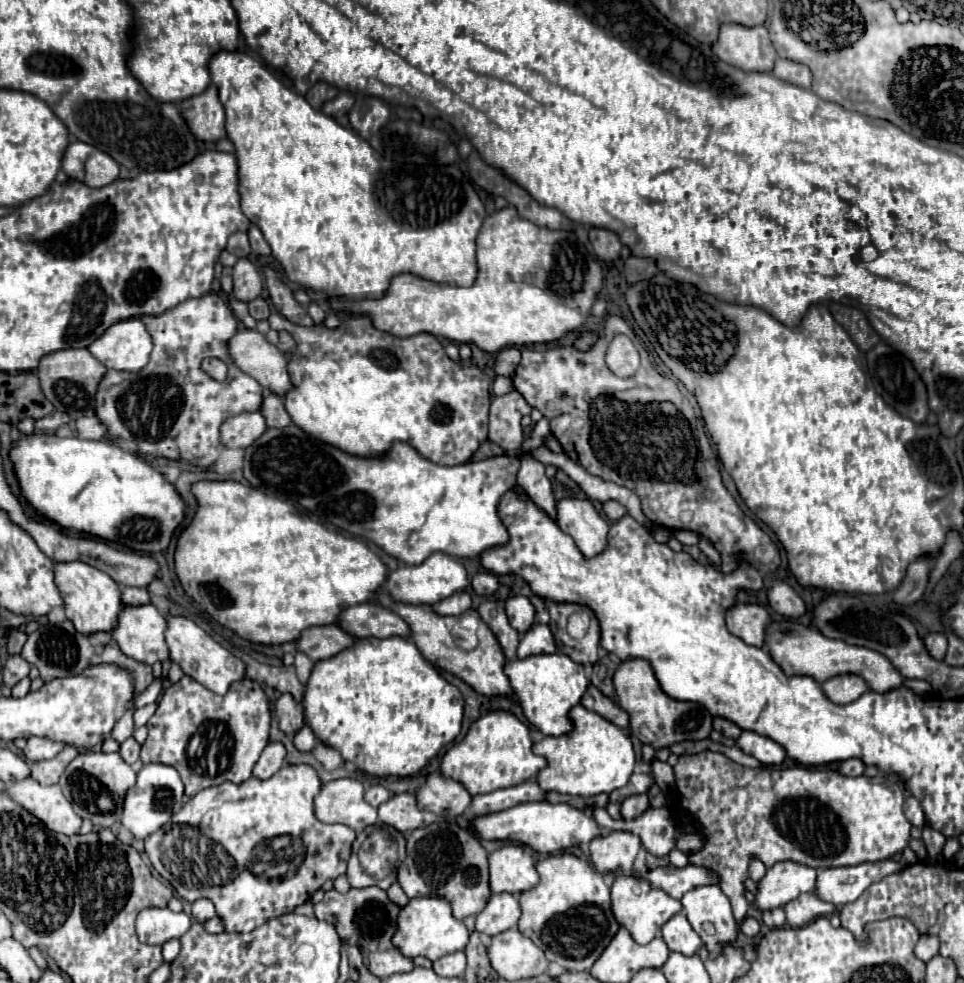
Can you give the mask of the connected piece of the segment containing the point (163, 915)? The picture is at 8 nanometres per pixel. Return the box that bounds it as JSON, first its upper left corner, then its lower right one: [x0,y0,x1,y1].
[137,909,191,945]

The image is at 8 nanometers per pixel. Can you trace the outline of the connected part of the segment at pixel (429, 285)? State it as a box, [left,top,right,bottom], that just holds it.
[331,205,603,353]

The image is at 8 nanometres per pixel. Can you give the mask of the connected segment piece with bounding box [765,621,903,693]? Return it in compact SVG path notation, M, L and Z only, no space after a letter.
M773 621L771 633L767 633L765 647L769 649L771 657L779 661L779 667L787 675L795 675L795 673L811 675L815 677L815 681L823 683L841 673L855 673L855 675L861 675L867 681L867 685L877 693L889 693L903 685L903 675L895 669L895 665L883 653L867 649L867 647L847 645L845 641L831 641L823 637L821 633L815 633L813 629L795 621Z

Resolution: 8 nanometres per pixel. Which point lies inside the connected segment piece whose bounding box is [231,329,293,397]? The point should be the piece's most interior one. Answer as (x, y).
(253, 354)

